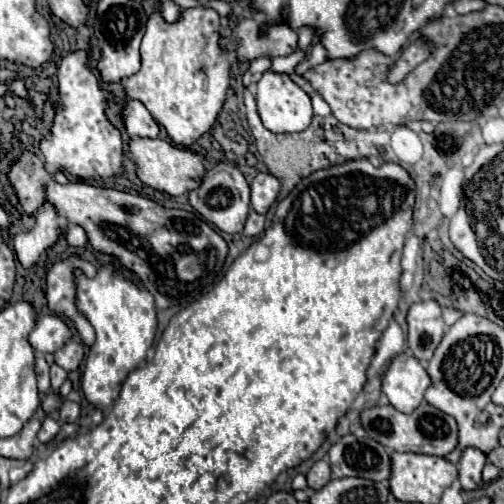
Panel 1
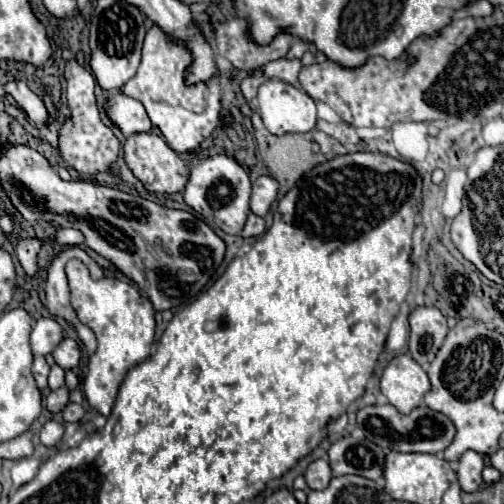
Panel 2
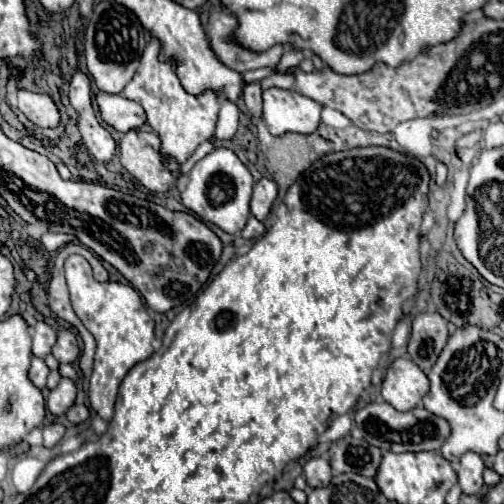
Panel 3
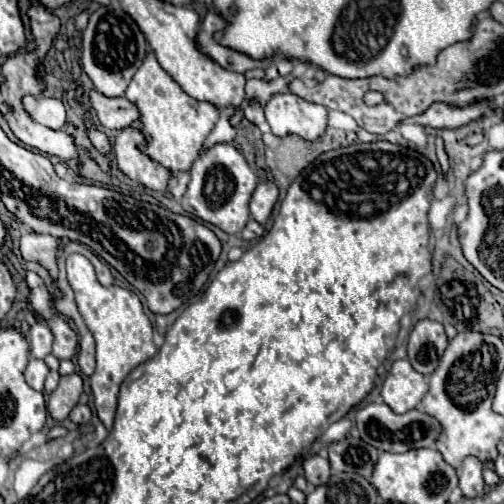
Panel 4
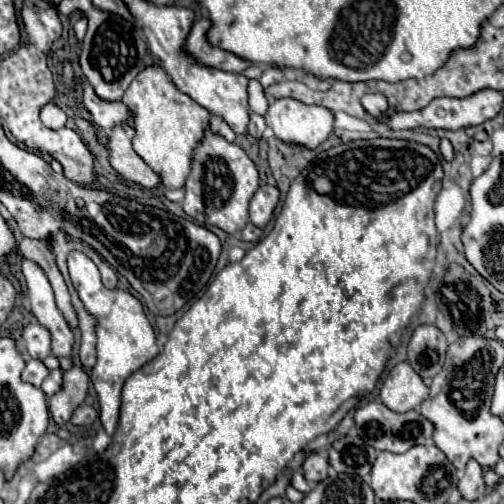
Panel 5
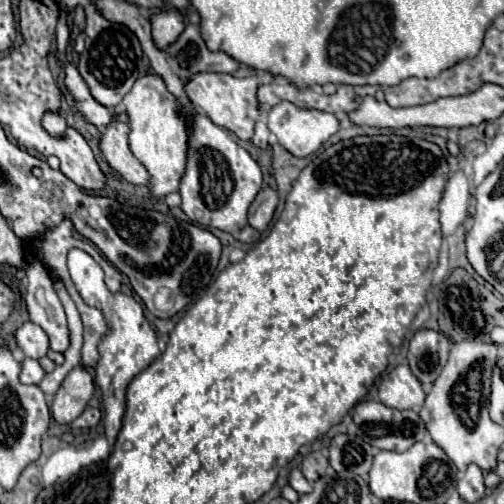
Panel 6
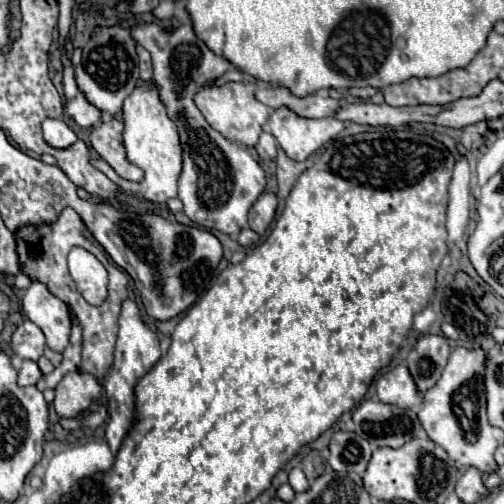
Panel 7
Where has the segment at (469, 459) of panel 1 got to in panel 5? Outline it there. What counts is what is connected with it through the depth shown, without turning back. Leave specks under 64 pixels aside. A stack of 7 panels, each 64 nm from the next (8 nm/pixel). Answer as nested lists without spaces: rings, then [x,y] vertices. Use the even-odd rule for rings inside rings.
[[[476,460],[468,462],[466,472],[464,472],[462,480],[458,482],[458,490],[460,490],[462,498],[466,498],[466,500],[478,500],[480,496],[484,496],[486,486],[484,486],[484,478],[482,478],[482,468]]]

